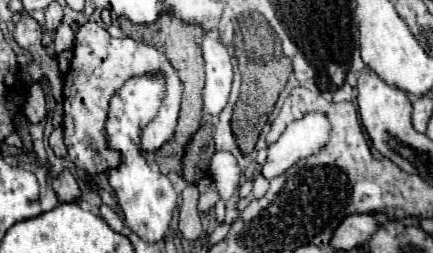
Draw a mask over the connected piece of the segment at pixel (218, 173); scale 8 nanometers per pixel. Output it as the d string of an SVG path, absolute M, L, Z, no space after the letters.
M218 150L212 156L208 172L212 174L220 194L220 200L216 204L216 208L214 208L214 212L216 212L216 218L222 222L225 218L225 203L238 190L240 178L242 178L242 170L240 170L236 158L232 156L232 152Z

